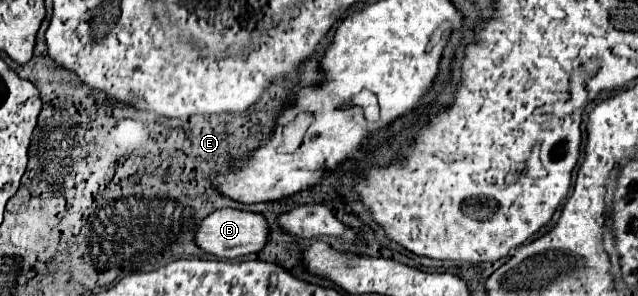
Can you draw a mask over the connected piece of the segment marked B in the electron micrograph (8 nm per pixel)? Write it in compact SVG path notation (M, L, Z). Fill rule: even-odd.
M221 208L215 210L201 222L195 242L209 254L215 254L219 258L239 258L247 256L251 252L261 252L269 238L269 222L259 212L239 210L239 208Z

